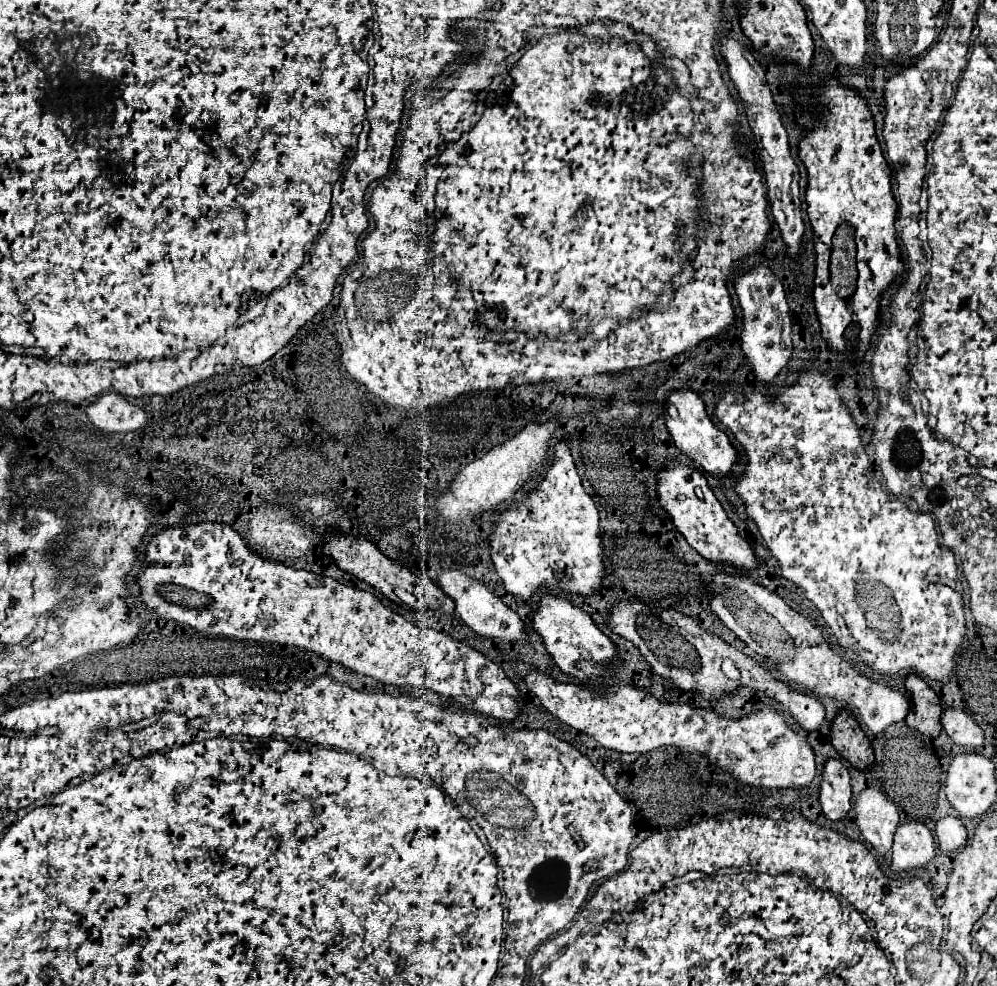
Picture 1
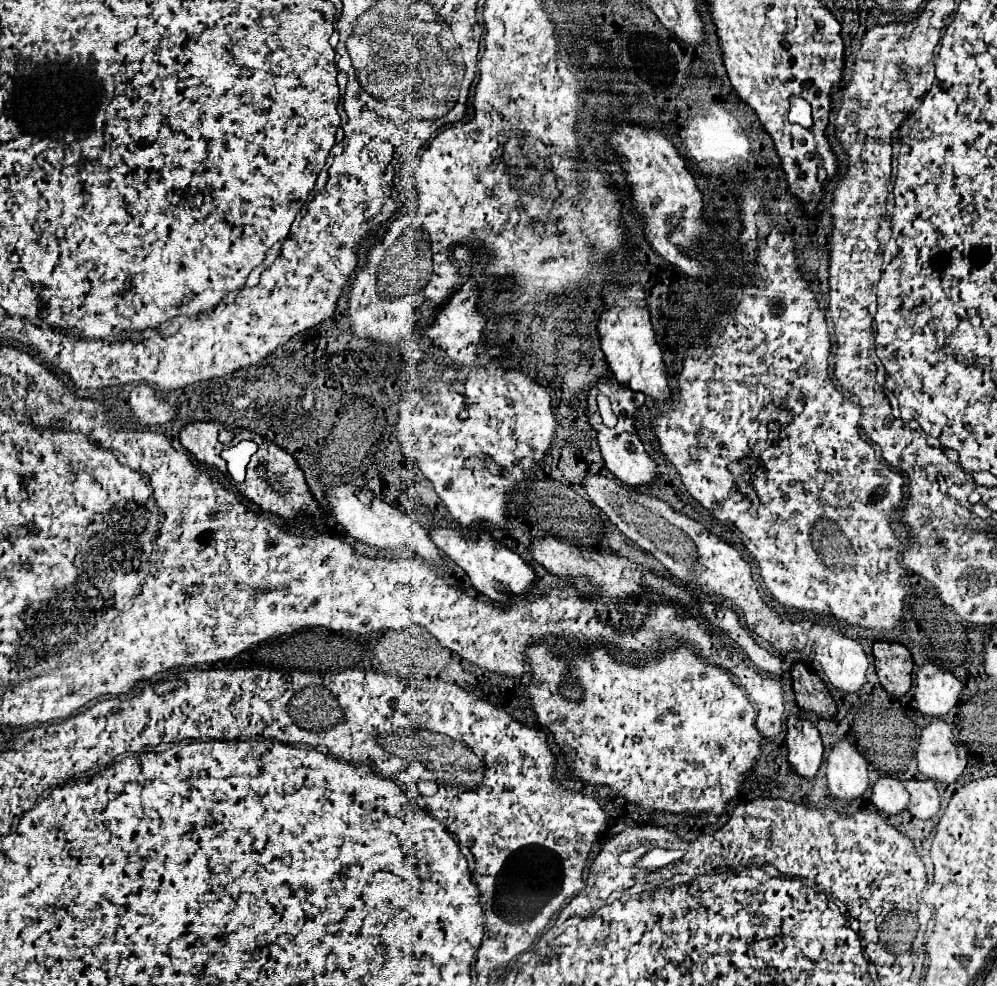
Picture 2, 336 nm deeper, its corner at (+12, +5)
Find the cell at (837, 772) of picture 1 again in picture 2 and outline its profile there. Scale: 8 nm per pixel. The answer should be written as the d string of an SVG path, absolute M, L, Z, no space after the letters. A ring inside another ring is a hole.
M795 716L787 720L787 748L789 762L799 776L813 778L823 762L823 744L817 728Z

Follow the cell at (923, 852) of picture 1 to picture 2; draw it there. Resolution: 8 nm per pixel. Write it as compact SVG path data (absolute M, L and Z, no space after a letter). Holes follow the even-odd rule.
M879 778L877 784L873 786L871 800L879 808L881 814L895 816L895 814L901 814L907 808L909 792L895 778Z

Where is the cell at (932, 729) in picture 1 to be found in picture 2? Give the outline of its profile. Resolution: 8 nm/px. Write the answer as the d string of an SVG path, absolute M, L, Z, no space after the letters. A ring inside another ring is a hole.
M875 642L873 656L881 686L895 698L905 696L911 688L911 672L913 672L911 652L897 642L895 644Z

